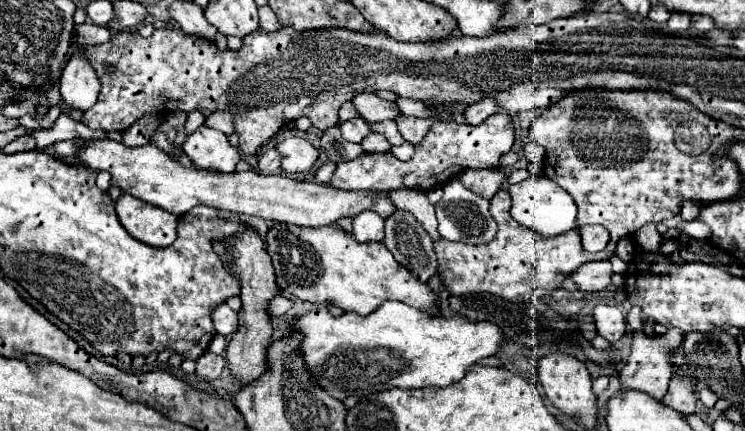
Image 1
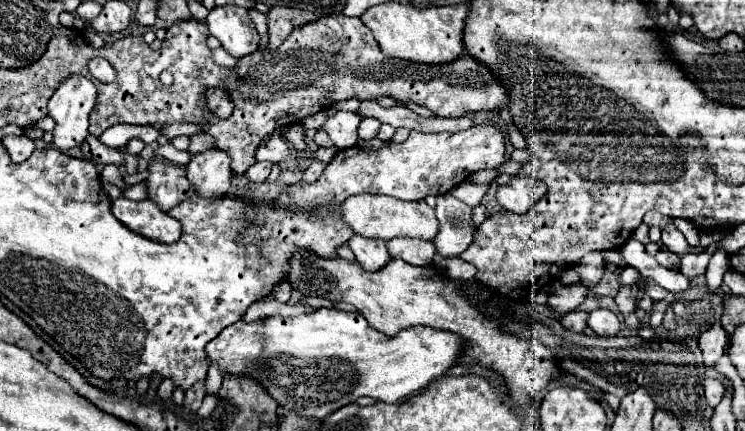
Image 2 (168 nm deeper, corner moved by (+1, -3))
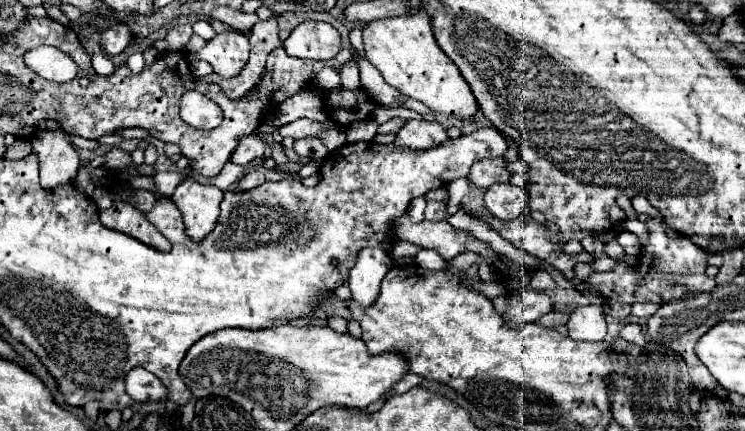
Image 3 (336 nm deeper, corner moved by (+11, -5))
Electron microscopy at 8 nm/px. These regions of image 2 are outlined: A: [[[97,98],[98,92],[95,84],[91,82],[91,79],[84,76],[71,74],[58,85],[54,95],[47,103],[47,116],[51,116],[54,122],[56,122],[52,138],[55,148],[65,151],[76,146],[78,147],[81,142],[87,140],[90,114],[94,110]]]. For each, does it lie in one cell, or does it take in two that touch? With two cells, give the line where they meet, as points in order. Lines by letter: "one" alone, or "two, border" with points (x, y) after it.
A: one

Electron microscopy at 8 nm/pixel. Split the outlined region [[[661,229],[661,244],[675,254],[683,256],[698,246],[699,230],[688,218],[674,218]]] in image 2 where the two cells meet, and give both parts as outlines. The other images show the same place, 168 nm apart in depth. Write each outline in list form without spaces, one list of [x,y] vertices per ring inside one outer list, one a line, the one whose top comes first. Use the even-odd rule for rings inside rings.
[[[674,218],[672,219],[674,226],[684,234],[690,247],[697,247],[699,242],[699,230],[696,228],[693,221],[688,220],[688,218]]]
[[[673,222],[666,224],[661,229],[661,244],[667,246],[669,251],[681,256],[693,251],[684,234],[674,226]]]

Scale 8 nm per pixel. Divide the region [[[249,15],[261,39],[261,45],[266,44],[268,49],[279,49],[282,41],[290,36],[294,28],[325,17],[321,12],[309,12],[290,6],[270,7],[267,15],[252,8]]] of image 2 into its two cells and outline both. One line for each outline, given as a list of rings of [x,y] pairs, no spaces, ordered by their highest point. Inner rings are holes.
[[[273,6],[267,14],[268,49],[279,49],[285,38],[290,36],[294,28],[320,20],[325,17],[321,12],[309,12],[290,6]]]
[[[255,8],[249,10],[249,15],[261,39],[261,45],[265,45],[269,41],[267,15],[259,12]]]

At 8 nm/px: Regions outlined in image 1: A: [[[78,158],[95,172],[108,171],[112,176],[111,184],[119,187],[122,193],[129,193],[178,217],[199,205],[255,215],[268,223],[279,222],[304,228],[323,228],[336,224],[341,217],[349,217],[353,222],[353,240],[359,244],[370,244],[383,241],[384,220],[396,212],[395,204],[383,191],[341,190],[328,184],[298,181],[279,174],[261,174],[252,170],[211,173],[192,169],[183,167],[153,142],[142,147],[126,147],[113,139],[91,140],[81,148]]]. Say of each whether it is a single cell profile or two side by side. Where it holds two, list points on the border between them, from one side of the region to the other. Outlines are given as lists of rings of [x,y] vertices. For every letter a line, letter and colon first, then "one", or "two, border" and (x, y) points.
A: two, border (352, 219), (364, 211), (374, 211), (384, 219)

